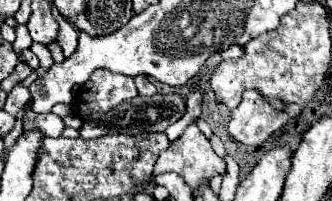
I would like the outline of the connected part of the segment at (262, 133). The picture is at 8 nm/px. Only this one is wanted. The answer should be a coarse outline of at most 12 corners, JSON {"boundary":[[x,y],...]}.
{"boundary":[[247,89],[231,111],[235,141],[259,147],[293,119],[289,105],[277,111]]}

